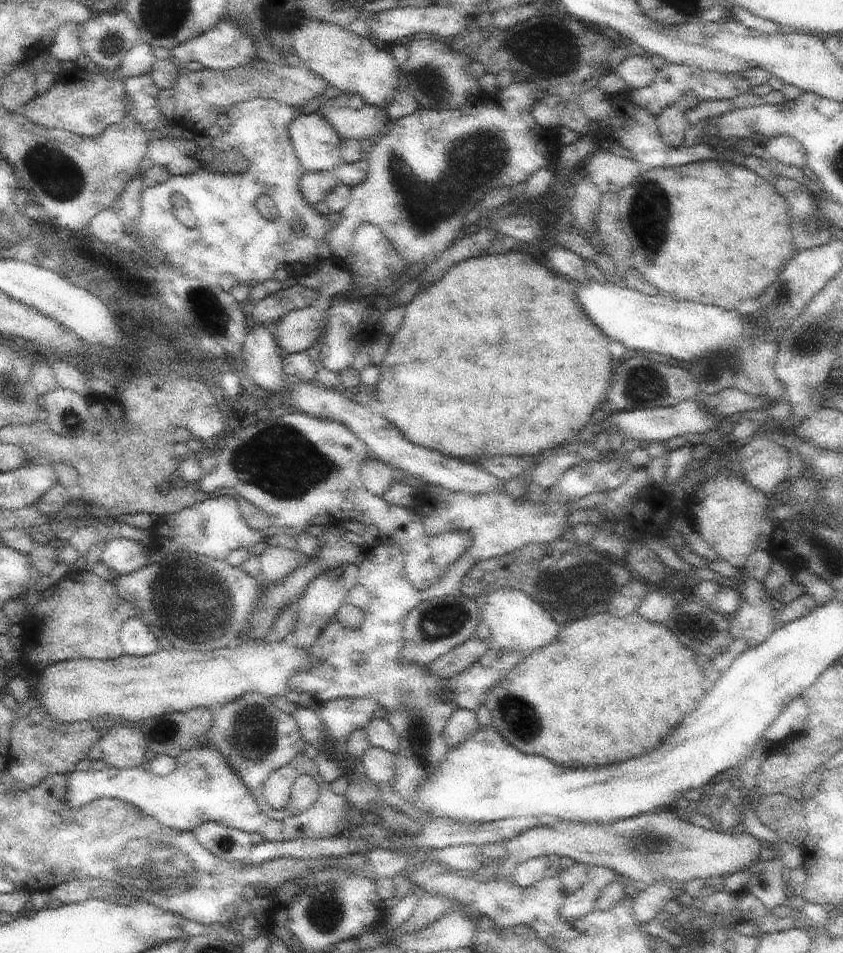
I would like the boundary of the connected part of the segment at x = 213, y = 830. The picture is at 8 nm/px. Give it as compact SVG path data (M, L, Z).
M204 822L192 832L203 848L222 860L245 860L248 852L254 848L252 836L218 822Z

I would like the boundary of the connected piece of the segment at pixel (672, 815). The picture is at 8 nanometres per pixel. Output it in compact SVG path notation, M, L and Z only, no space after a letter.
M663 808L661 810L645 813L638 817L632 817L624 820L618 820L613 823L580 823L554 819L551 824L543 826L534 826L520 836L502 840L508 858L502 863L502 868L493 880L500 880L504 876L512 877L514 870L520 864L538 856L546 857L569 857L578 863L586 864L589 868L595 865L613 869L621 878L630 881L643 881L645 884L654 884L660 878L670 878L678 887L682 887L688 880L694 878L712 878L712 876L731 876L744 872L752 868L756 862L760 861L760 850L765 846L759 840L756 840L752 834L749 834L744 828L731 833L724 833L715 829L705 830L694 826L685 821L679 812L673 808Z

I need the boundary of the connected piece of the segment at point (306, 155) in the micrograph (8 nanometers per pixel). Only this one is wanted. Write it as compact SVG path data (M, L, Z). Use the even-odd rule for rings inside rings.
M320 112L298 116L290 124L290 140L305 171L330 172L344 162L343 140Z

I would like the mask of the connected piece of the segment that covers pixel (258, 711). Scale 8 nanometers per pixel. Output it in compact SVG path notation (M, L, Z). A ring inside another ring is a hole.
M252 692L218 708L214 712L214 724L209 730L203 745L216 748L216 752L230 762L230 768L238 772L258 808L269 818L290 818L314 805L320 792L318 784L312 778L298 778L293 785L288 806L280 810L272 808L264 796L264 782L268 780L268 776L274 770L290 764L298 754L304 753L306 743L294 716L280 711L269 698L262 696L260 692Z

